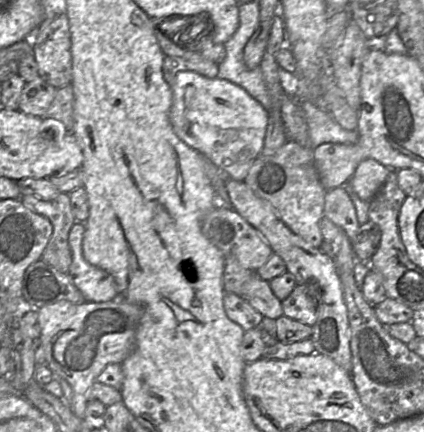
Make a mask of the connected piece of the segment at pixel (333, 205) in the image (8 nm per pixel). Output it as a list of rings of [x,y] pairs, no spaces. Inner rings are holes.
[[[337,187],[327,192],[324,216],[340,227],[353,244],[361,225],[358,222],[355,204],[344,187]]]

